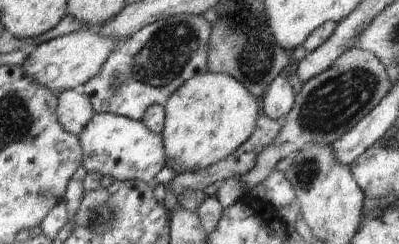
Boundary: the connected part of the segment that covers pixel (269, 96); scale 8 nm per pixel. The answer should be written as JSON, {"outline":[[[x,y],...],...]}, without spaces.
{"outline":[[[287,73],[277,75],[260,99],[261,114],[265,114],[273,120],[282,121],[293,108],[295,100],[293,89],[287,79]]]}

